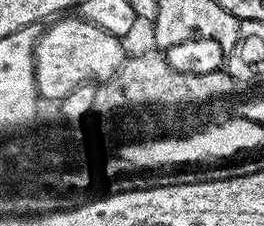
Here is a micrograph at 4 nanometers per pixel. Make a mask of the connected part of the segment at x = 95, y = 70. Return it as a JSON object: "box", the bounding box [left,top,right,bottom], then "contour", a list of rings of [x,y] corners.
{"box":[36,16,126,104],"contour":[[[72,16],[53,21],[36,43],[36,93],[41,99],[49,98],[52,104],[74,92],[76,86],[107,82],[118,73],[126,57],[121,39],[98,28],[95,22],[86,22],[79,16],[68,17]]]}

